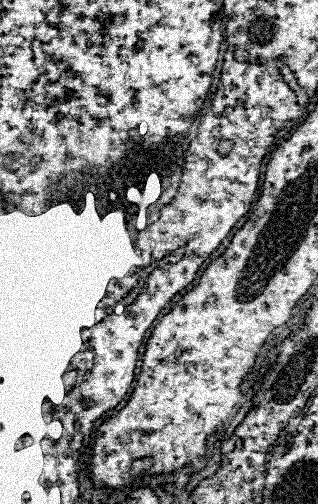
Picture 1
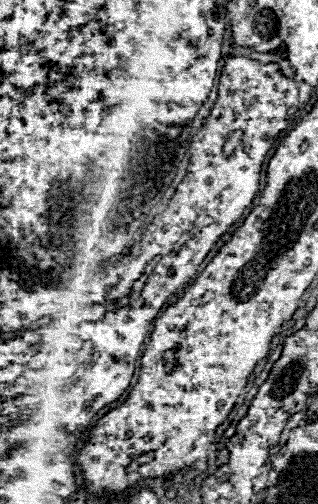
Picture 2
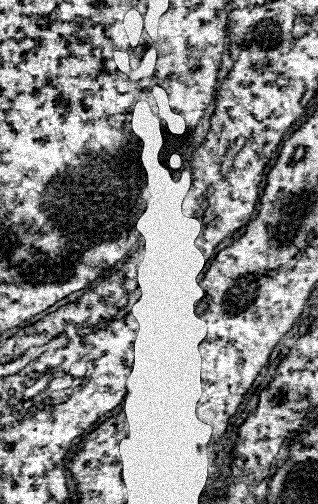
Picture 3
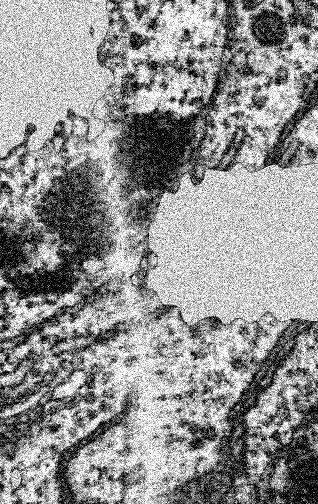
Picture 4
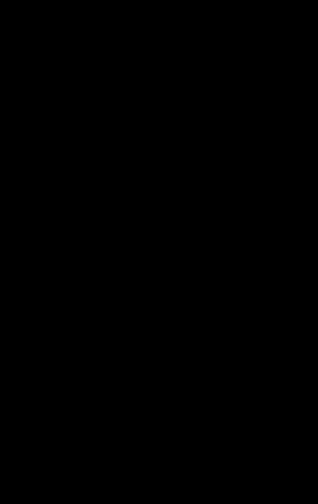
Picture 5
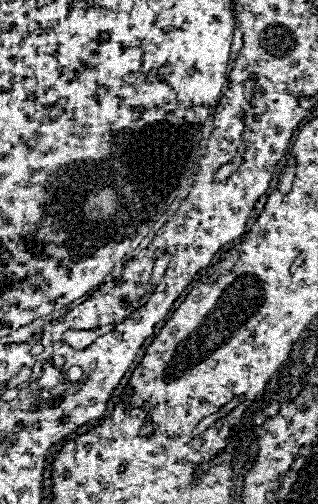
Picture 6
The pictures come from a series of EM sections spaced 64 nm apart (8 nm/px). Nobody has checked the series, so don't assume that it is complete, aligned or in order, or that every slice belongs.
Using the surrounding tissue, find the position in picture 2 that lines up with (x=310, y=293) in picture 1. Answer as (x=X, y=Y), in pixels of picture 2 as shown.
(x=311, y=286)

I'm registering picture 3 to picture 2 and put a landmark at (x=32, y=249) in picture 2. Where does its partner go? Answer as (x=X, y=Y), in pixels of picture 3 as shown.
(x=33, y=242)

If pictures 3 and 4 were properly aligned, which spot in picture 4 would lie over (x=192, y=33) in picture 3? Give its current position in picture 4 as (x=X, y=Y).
(x=191, y=25)

